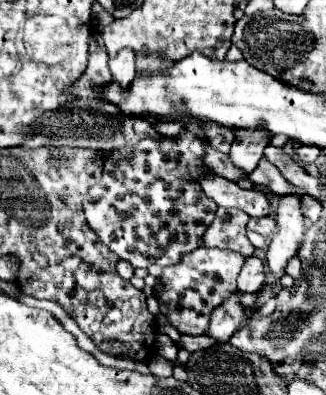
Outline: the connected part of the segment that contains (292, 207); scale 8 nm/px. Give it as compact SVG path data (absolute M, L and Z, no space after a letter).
M284 196L280 198L278 210L274 212L278 234L272 238L268 248L268 268L270 274L282 276L288 260L298 252L298 246L304 238L304 216L300 212L300 196Z

